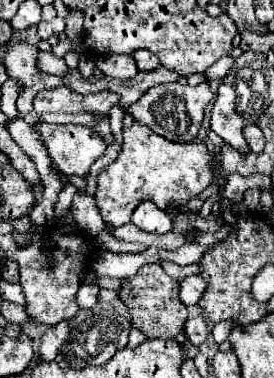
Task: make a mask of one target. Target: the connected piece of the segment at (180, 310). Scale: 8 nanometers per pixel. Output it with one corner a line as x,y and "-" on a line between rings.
147,263
133,277
121,279
119,299
129,309
131,325
139,329
145,337
161,337
175,339
187,321
187,307
179,301
179,281
171,279
161,265

